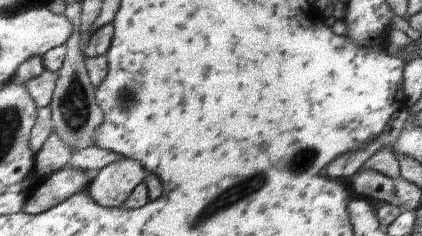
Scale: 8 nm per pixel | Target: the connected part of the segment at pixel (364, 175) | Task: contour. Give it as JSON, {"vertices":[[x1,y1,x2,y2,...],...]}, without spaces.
{"vertices":[[359,170,352,177,351,187,359,196,365,196,372,203,390,203,396,195,391,178,377,170]]}

